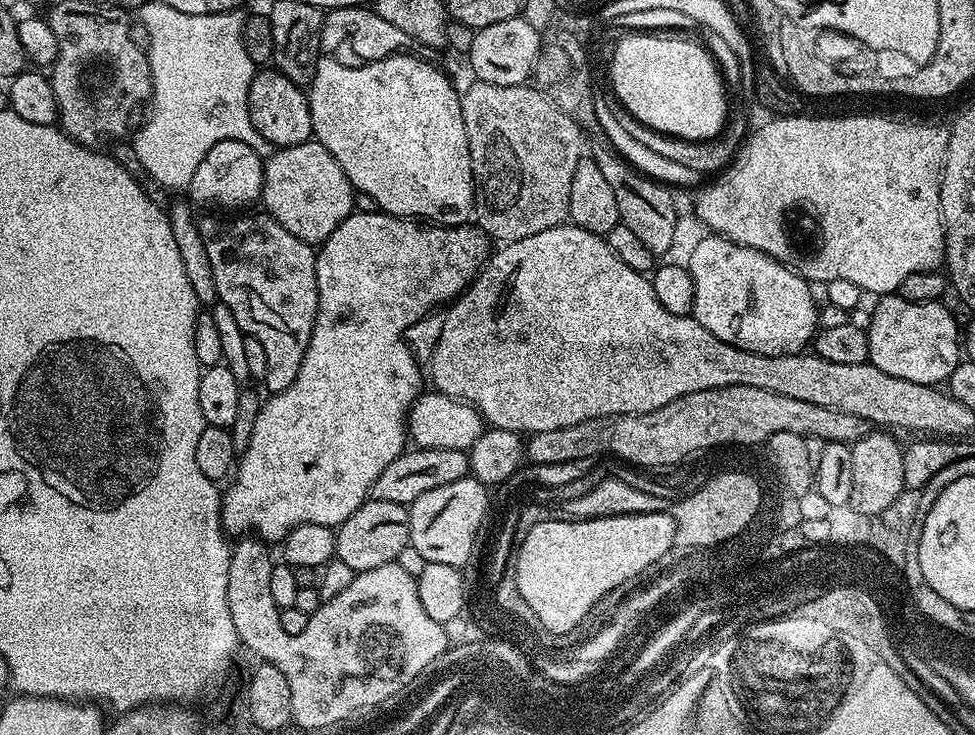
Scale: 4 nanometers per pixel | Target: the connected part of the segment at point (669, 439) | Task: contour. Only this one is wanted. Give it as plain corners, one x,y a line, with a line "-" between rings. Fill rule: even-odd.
726,386
686,394
653,412
603,416
578,422
578,426
562,426
562,430
531,433
526,440
526,456
533,464
570,463
587,456
599,457
599,452
609,452
612,458
623,453
624,458
629,456
645,464
670,464
677,462
689,449
706,442
706,426
728,426
728,441
759,440
771,430
790,430
798,436
817,436
826,442
849,446
870,431
868,421
854,418
854,414
814,406
814,402
798,402
798,398
786,398
786,394
774,394
754,386
-
656,448
660,448
660,456
656,456

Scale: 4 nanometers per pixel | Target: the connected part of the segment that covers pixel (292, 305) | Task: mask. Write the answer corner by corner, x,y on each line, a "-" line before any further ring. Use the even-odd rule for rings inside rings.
204,214
198,223
202,243
210,258
214,272
214,285
217,287
219,303
224,304
234,314
234,319
245,336
258,338
266,353
266,374
262,381
269,393
281,392
294,382
310,342
310,334
316,317
318,306
318,290
316,289
316,254
313,245
302,242
302,238
294,238
279,224
273,216
244,216
248,214
232,214
229,220
219,220
219,215

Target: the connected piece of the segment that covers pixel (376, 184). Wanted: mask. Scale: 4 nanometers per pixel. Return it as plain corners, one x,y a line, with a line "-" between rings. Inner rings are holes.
397,54
387,56
381,60
369,60
360,62
357,68
351,68
348,64
339,64
331,55
321,55
316,62
314,78
307,85
306,95
308,109
312,119
312,134
319,140
326,150
342,166
346,178
352,183
357,192
370,194
376,201
379,211
387,212
389,216
401,218
423,218
436,226
451,226
453,224
467,224
474,216
474,186
472,185
472,163
470,162
470,142
466,142
466,122
462,122
462,106
460,105
460,92
455,88
438,69
424,60
419,60
412,54

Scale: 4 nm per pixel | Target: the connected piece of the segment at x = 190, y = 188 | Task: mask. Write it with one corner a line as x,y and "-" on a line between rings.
223,140
222,142
218,142
216,146
210,147
209,153
206,154
204,159
202,159
202,162
199,163
198,170
195,171
193,178
191,178
188,186
186,187
186,192
187,194
189,193
190,195
192,195
192,198
190,197
190,200
193,205
197,206
197,204
205,204
205,206
208,207
205,209
208,210
220,210
216,208
232,208
228,210
244,210
247,209
244,208
247,206
247,204
252,204
255,202
255,200
257,203
257,201
261,199
260,191
262,190
263,185
264,185
264,160
262,159
262,157
260,157
256,153
256,151
254,151
253,148
251,148
250,146
246,146
246,142
234,142
233,140

